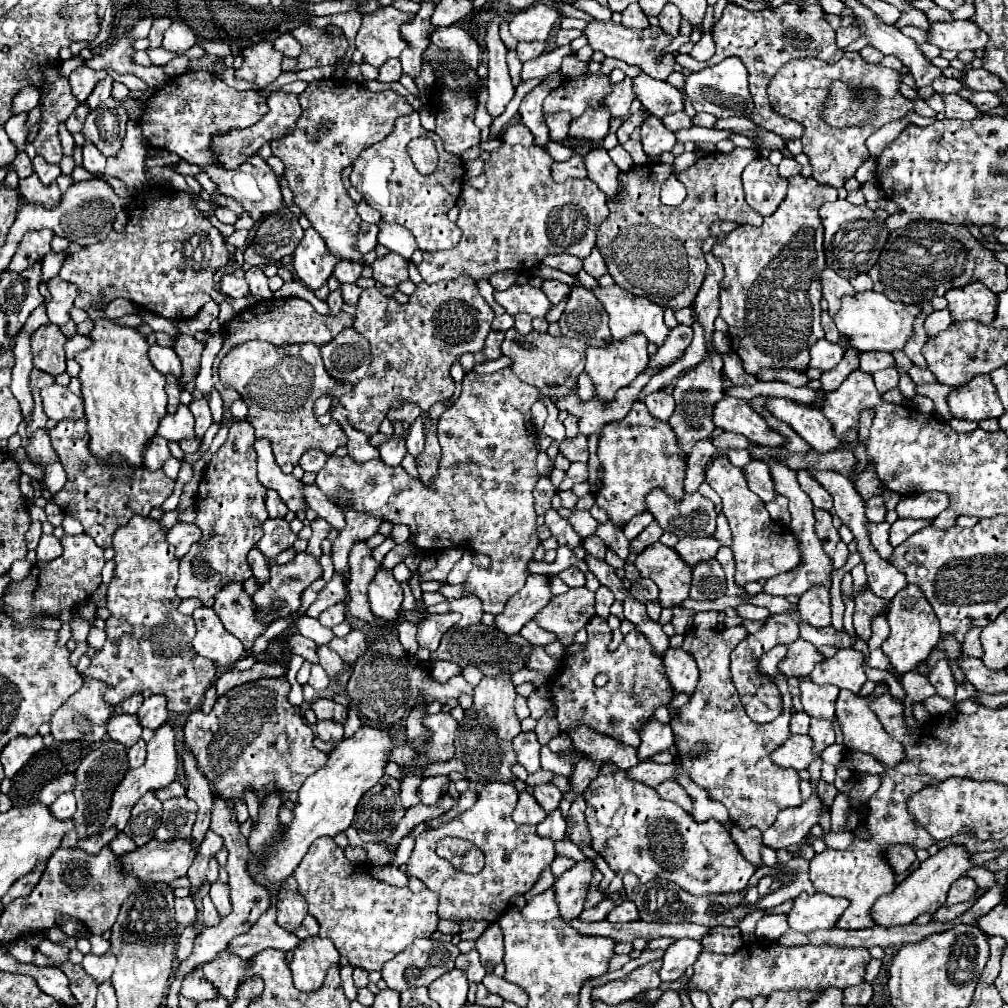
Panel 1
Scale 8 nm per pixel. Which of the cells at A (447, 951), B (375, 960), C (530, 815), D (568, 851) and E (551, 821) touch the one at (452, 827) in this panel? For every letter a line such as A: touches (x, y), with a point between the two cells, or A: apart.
A: apart
B: touches (438, 900)
C: touches (518, 822)
D: touches (554, 849)
E: touches (543, 836)

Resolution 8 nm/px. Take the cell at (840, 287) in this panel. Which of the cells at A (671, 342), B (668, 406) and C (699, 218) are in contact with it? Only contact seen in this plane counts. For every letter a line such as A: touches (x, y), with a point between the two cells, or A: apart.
A: apart
B: apart
C: apart

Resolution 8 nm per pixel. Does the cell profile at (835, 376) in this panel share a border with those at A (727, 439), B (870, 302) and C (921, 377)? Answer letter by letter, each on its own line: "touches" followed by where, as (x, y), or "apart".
A: apart
B: touches (855, 348)
C: apart

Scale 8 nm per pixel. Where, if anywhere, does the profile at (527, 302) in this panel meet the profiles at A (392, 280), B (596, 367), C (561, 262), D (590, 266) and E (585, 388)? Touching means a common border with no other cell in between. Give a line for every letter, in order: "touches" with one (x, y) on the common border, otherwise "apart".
A: apart
B: apart
C: apart
D: apart
E: apart

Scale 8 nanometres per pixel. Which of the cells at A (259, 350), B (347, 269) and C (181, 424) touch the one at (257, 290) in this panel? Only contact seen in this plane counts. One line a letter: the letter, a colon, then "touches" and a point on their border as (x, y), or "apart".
A: apart
B: apart
C: apart

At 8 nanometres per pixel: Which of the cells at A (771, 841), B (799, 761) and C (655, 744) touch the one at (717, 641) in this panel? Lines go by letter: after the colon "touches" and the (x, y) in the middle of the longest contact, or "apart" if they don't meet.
A: touches (778, 814)
B: touches (778, 763)
C: touches (674, 735)

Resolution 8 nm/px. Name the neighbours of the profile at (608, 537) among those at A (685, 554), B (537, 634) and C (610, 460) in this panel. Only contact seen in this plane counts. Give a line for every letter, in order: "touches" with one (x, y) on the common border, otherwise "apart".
A: apart
B: apart
C: touches (614, 524)

